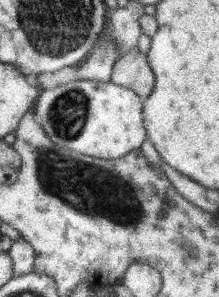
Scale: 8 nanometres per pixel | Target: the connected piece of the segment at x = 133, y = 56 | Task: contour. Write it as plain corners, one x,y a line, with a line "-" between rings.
136,46
121,53
121,56
115,61
110,81
134,90
139,98
145,101
154,91
155,75
146,55
141,53

